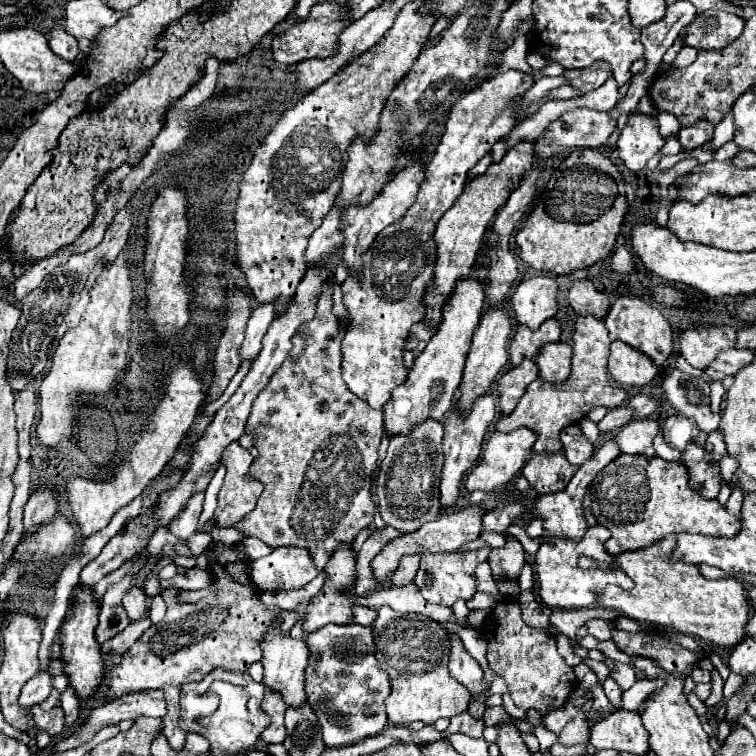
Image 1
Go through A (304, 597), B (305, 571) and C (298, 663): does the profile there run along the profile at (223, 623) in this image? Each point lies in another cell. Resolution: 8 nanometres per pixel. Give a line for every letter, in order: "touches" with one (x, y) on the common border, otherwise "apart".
A: touches (279, 608)
B: touches (250, 580)
C: touches (264, 634)

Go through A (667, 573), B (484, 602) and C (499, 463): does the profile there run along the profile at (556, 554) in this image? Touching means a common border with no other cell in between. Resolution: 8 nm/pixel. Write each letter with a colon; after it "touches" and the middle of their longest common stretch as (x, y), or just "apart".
A: touches (605, 570)
B: apart
C: apart

